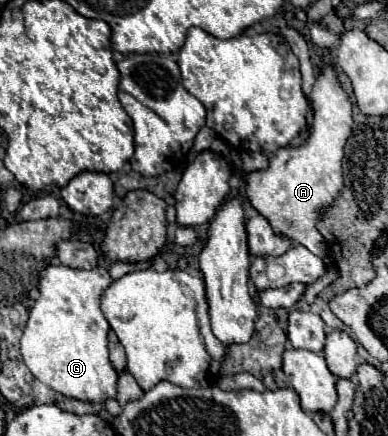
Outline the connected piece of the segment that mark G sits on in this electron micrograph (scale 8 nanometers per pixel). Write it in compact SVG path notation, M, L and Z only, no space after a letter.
M48 265L40 273L40 299L30 309L20 351L32 375L62 395L94 403L104 403L116 395L118 373L108 359L110 325L100 311L100 295L110 283L112 279L104 267L86 271Z

